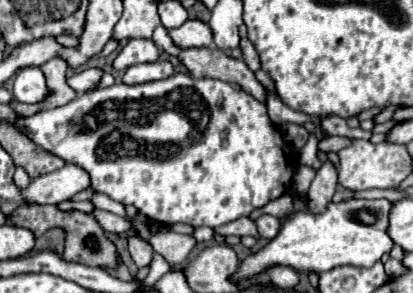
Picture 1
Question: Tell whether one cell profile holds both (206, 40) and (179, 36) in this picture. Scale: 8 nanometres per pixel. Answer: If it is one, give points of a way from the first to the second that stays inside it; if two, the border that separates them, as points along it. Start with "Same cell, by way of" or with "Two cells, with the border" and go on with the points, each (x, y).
Same cell, by way of (192, 35)

